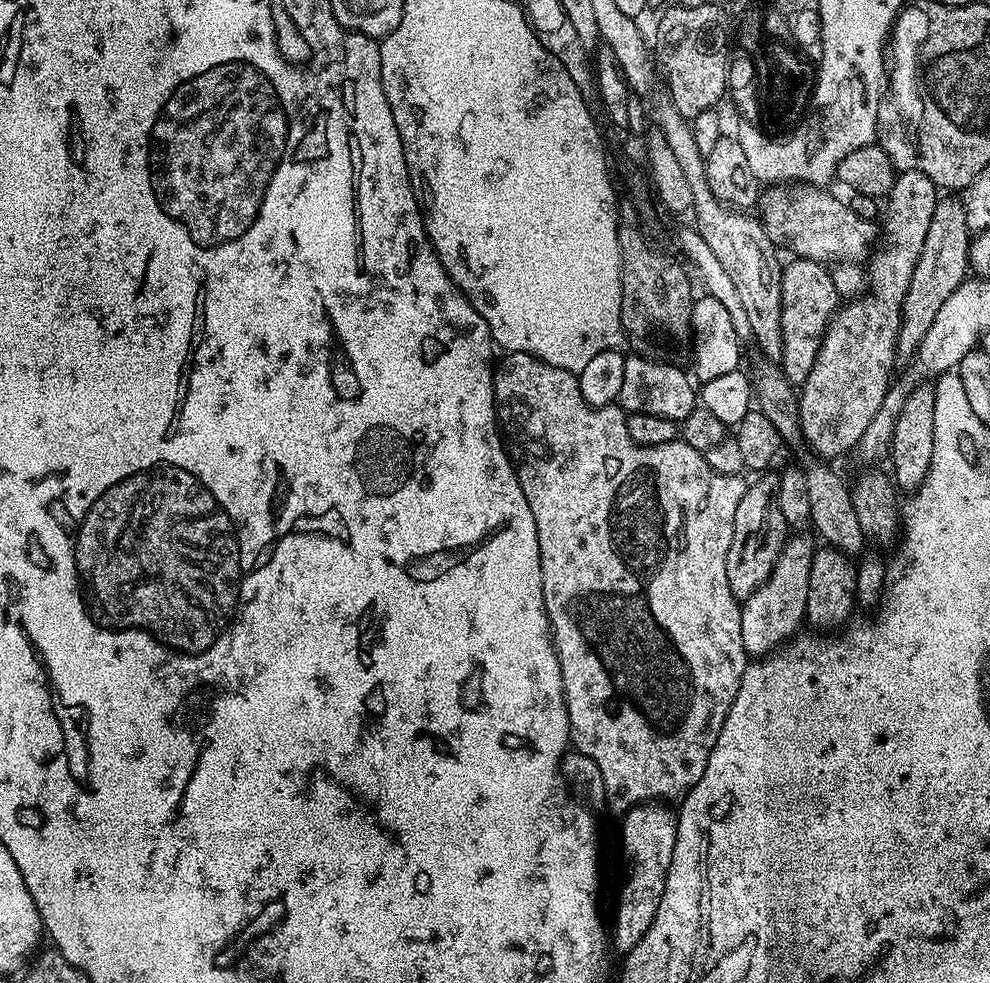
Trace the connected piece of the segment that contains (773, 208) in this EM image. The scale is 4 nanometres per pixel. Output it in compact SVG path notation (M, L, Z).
M820 186L769 187L761 195L758 208L764 211L762 223L773 244L781 249L789 248L796 258L821 262L860 262L869 255L878 240L878 228L873 221L854 214L851 203L844 201L843 204L838 197L831 196L828 190Z

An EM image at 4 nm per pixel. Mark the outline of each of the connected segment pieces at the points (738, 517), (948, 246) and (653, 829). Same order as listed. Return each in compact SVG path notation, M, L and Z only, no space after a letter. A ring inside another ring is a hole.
M772 474L761 475L753 484L751 481L745 487L742 502L738 502L738 510L734 510L734 534L730 538L730 550L726 554L726 582L730 582L730 590L741 602L754 594L754 590L758 590L758 586L762 586L764 579L772 573L772 567L784 549L786 533L790 528L779 509L777 488L780 476L768 475Z
M937 199L934 215L930 217L930 230L926 230L926 242L922 242L922 254L914 266L910 286L906 290L906 298L902 302L900 329L896 339L897 361L911 362L915 360L918 346L922 346L922 338L926 338L926 330L930 330L938 310L942 310L946 298L950 298L950 294L954 294L954 290L969 275L969 239L970 229L966 222L963 199Z
M664 802L635 804L623 813L620 824L620 885L616 888L616 917L610 920L610 940L620 954L638 943L658 914L670 858L674 858L677 813Z

